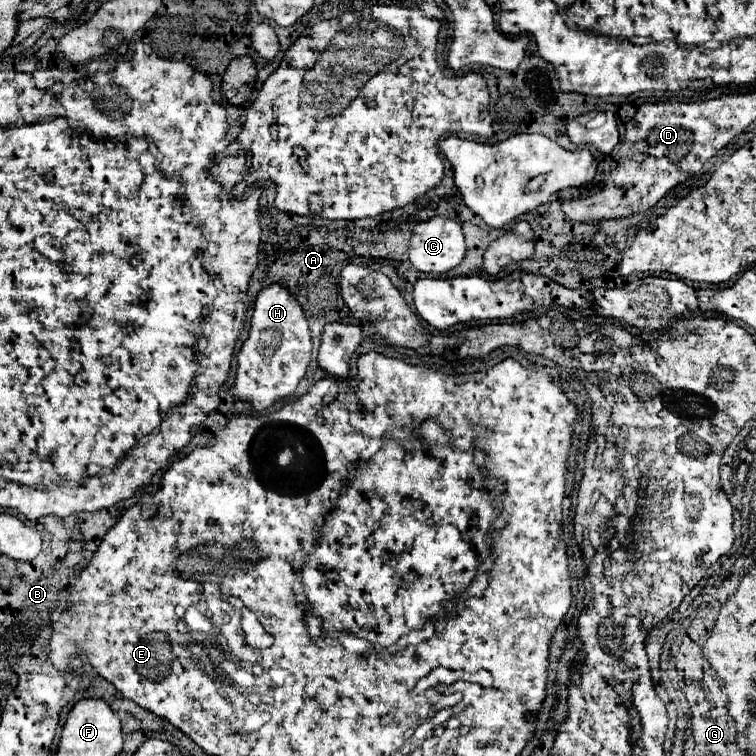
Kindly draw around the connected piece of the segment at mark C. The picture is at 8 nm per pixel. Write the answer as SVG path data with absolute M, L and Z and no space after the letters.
M434 216L424 222L418 222L412 230L408 252L410 252L410 262L414 264L416 270L426 274L444 274L464 260L466 240L464 240L462 226L446 216Z

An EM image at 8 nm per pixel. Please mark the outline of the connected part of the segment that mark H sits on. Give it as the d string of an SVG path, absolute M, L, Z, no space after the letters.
M272 284L260 290L252 316L250 336L238 354L236 384L232 396L250 402L256 410L272 406L278 398L292 396L310 364L312 338L308 320L296 300L284 286Z

